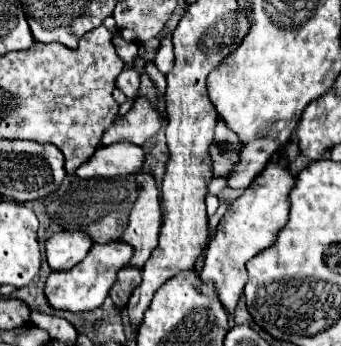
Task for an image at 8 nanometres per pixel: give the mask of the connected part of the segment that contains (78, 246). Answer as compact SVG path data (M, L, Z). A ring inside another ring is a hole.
M62 231L46 241L46 261L52 271L68 271L80 263L92 247L92 239L86 233Z

